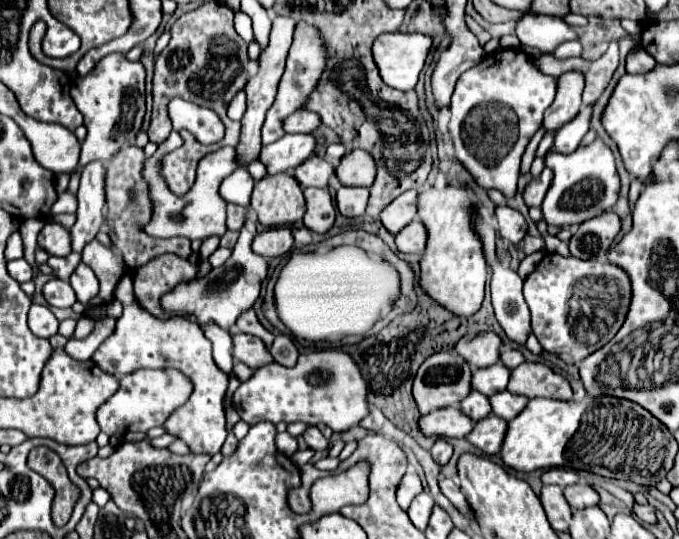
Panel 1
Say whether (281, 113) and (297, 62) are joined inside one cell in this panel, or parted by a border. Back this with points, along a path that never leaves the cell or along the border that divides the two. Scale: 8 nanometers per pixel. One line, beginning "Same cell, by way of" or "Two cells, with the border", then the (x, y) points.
Same cell, by way of (287, 86)

